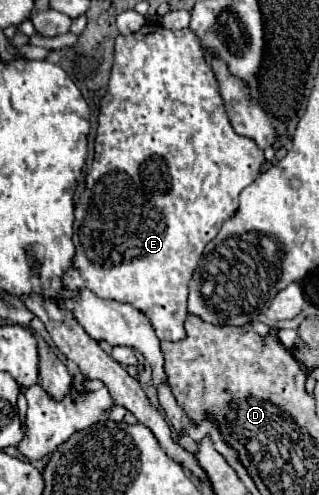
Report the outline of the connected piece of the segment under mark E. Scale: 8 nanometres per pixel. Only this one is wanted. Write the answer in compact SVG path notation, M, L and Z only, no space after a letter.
M144 25L140 31L130 33L130 35L118 35L116 37L116 47L114 47L114 65L112 65L112 75L108 83L108 91L100 101L100 115L98 115L98 131L96 131L96 141L94 141L94 159L90 165L90 171L86 175L86 189L80 195L78 205L74 207L74 245L76 245L76 255L72 259L72 267L62 275L62 299L74 299L82 289L90 289L102 299L116 299L116 301L126 301L146 313L150 323L154 325L154 331L160 341L180 341L186 337L184 333L184 319L188 315L186 309L186 299L188 299L188 283L192 279L194 269L198 267L198 261L202 257L202 251L206 243L210 243L222 223L232 217L238 209L238 195L244 187L248 187L258 175L260 175L260 165L264 163L264 155L258 149L258 145L242 135L236 135L230 119L224 109L224 101L220 97L218 81L214 77L212 67L206 63L206 57L200 49L200 41L194 37L190 29L180 29L172 31L162 25Z

